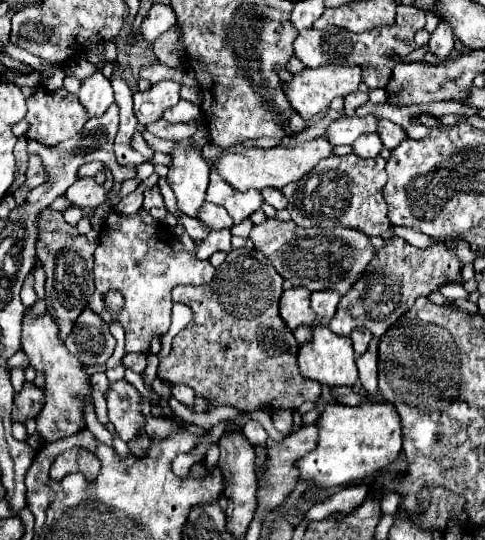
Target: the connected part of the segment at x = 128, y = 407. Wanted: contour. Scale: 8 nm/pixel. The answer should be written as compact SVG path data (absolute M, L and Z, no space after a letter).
M125 379L109 383L107 391L107 415L113 423L115 431L123 441L131 441L137 437L139 429L145 427L145 417L141 413L143 397L139 391L129 385Z

